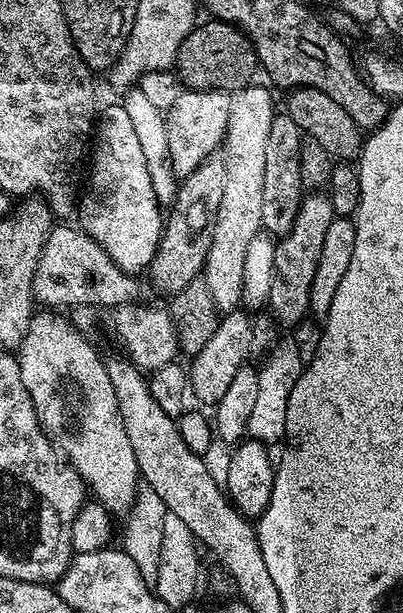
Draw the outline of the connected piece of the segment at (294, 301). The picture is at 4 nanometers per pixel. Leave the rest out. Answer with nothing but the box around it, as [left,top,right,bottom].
[267,194,337,330]

